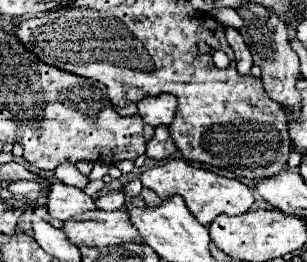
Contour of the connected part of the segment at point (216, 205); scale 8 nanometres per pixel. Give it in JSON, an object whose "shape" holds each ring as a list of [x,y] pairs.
{"shape":[[[167,158],[167,160],[163,160],[161,164],[157,164],[157,166],[153,166],[153,168],[147,168],[145,172],[141,172],[139,180],[143,182],[143,186],[151,188],[159,198],[179,194],[179,196],[185,200],[189,212],[191,212],[201,224],[205,224],[205,226],[211,224],[217,214],[227,214],[227,216],[243,214],[243,212],[247,212],[247,210],[251,208],[251,204],[255,202],[251,188],[245,186],[243,182],[231,180],[231,178],[223,178],[223,176],[217,176],[217,174],[213,174],[213,172],[209,172],[209,170],[191,166],[187,160]]]}

